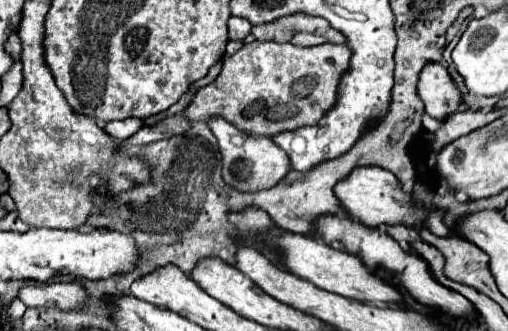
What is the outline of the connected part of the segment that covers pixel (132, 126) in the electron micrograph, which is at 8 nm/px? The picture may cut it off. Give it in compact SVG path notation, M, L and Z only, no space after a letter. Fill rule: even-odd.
M127 118L127 120L119 120L119 122L109 122L105 124L105 130L115 138L115 140L127 140L129 136L133 136L139 128L143 128L145 122L139 118Z

